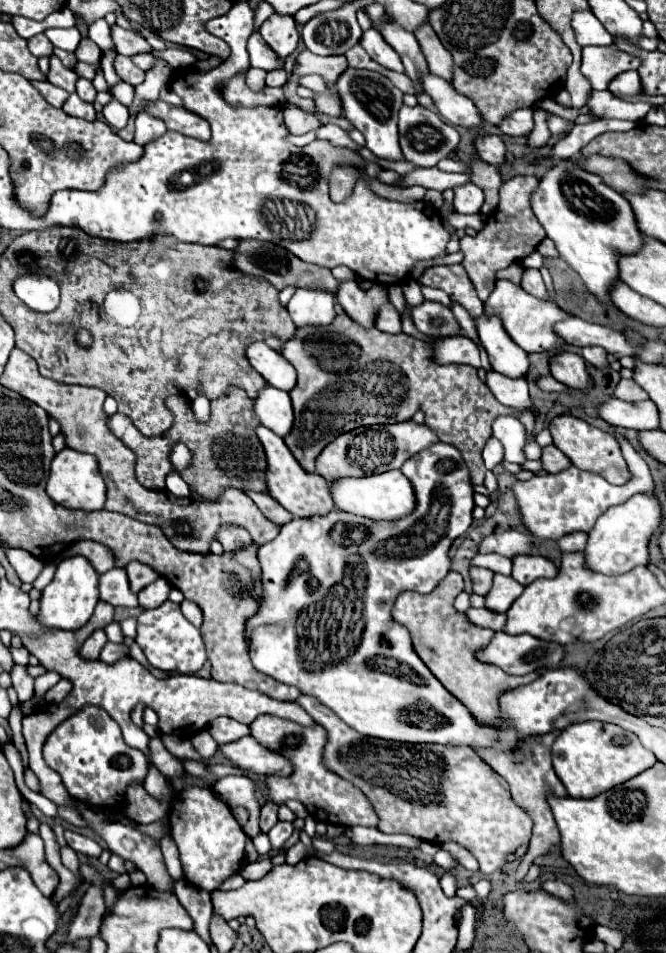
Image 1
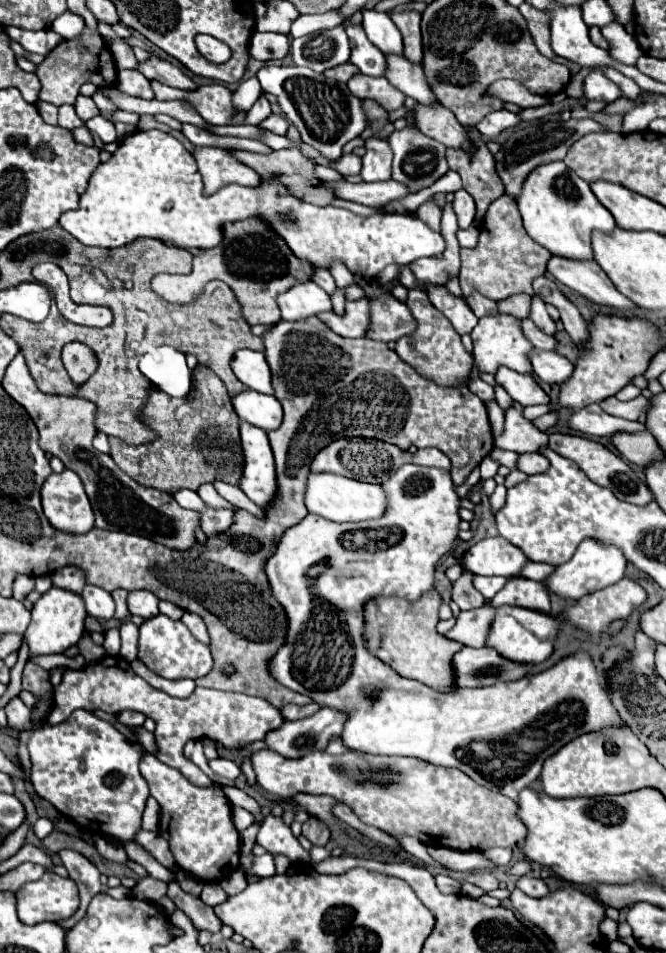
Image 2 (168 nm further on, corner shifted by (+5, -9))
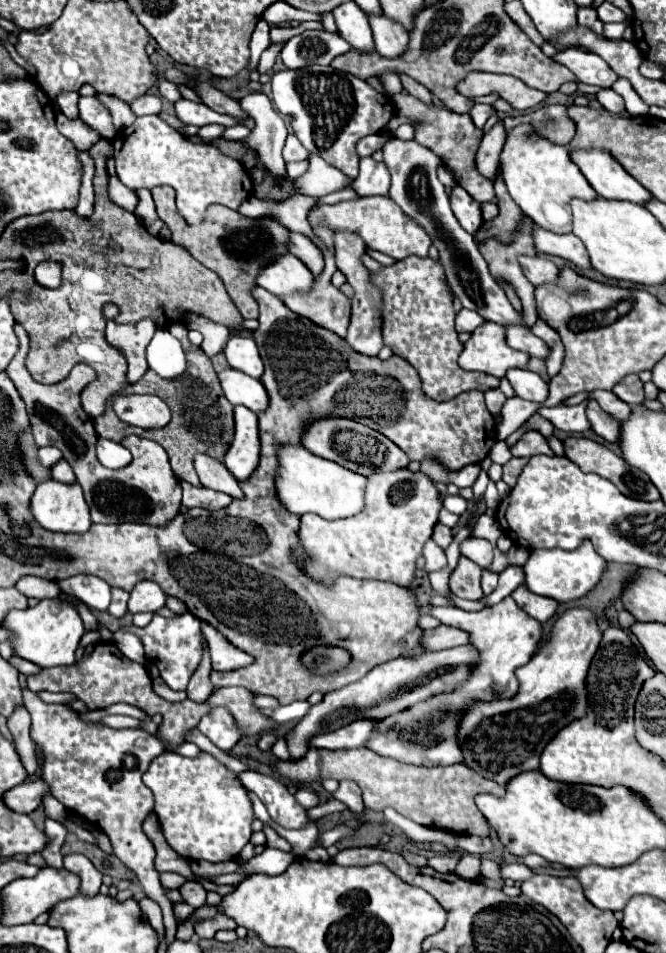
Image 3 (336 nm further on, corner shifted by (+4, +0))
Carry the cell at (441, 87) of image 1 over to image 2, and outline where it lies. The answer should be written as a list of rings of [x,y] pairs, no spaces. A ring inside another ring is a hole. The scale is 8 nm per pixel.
[[[386,57],[388,69],[386,69],[386,79],[400,89],[404,95],[416,99],[422,105],[434,107],[438,101],[434,99],[434,91],[430,91],[430,85],[426,83],[426,75],[420,65],[410,63],[406,57]]]

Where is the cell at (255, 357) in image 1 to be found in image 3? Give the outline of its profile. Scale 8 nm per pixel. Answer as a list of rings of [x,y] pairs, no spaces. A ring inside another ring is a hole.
[[[231,336],[227,346],[223,348],[223,354],[231,368],[241,370],[253,378],[259,378],[263,374],[263,362],[257,352],[257,344],[251,336]]]

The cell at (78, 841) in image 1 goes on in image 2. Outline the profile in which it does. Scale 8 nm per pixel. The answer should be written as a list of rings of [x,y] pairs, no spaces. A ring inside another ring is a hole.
[[[62,849],[58,855],[60,855],[64,867],[68,869],[70,879],[76,881],[76,885],[80,889],[80,909],[78,909],[78,913],[74,913],[74,917],[70,917],[68,921],[60,923],[64,929],[70,929],[72,925],[76,925],[82,919],[90,899],[102,891],[102,883],[100,883],[98,867],[94,867],[94,863],[90,863],[90,859],[86,859],[82,853],[72,851],[72,849]]]

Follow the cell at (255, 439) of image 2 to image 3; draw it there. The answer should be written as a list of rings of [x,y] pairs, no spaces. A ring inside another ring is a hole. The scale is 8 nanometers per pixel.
[[[235,406],[235,436],[223,464],[237,480],[247,480],[259,464],[257,416],[245,406]]]

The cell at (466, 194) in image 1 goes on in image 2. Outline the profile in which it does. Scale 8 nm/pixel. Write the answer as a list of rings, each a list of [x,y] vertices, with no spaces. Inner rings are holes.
[[[460,189],[454,193],[454,213],[458,215],[458,225],[460,229],[468,229],[474,221],[474,213],[476,213],[476,207],[474,207],[474,199],[470,197],[468,191]]]

